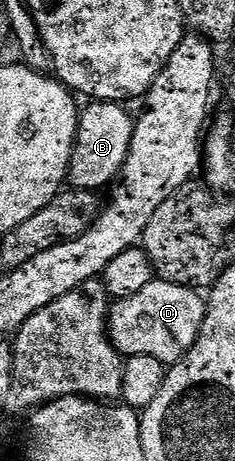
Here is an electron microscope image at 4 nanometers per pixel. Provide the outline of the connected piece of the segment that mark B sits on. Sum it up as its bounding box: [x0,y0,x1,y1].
[67,101,136,191]

